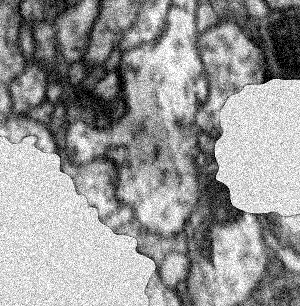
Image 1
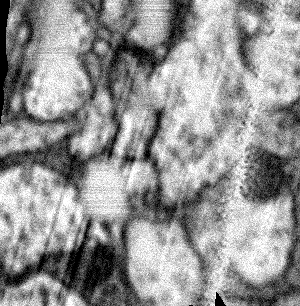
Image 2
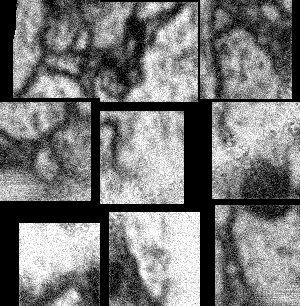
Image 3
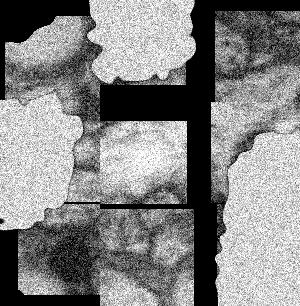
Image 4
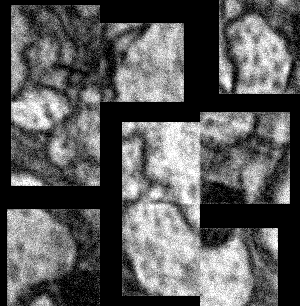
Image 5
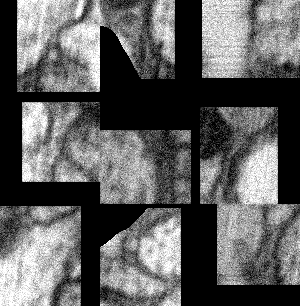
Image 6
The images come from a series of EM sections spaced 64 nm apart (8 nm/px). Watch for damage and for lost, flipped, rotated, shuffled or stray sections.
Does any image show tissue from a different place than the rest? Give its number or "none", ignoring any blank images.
none

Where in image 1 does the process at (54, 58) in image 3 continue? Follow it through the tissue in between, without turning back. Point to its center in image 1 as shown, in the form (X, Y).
(43, 114)

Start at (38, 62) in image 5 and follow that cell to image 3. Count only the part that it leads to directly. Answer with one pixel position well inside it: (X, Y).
(69, 25)

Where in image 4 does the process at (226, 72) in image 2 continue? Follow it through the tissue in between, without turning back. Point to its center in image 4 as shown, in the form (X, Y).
(176, 143)

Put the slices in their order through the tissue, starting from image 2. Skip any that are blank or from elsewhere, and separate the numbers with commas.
2, 6, 4, 1, 5, 3

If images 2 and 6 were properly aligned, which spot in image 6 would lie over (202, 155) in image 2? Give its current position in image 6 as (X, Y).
(297, 38)

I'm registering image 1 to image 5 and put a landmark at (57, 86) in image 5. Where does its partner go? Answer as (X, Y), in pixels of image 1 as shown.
(41, 118)

